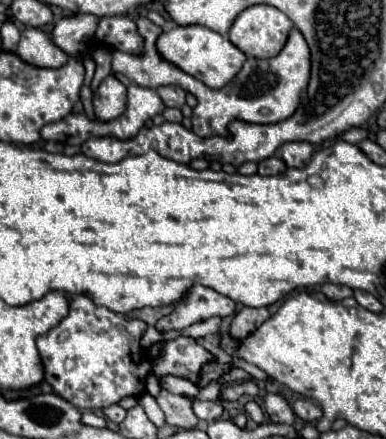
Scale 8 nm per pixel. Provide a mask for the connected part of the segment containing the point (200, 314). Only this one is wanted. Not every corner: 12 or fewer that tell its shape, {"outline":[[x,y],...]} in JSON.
{"outline":[[194,285],[174,311],[156,323],[160,333],[180,331],[210,317],[230,317],[236,303]]}

